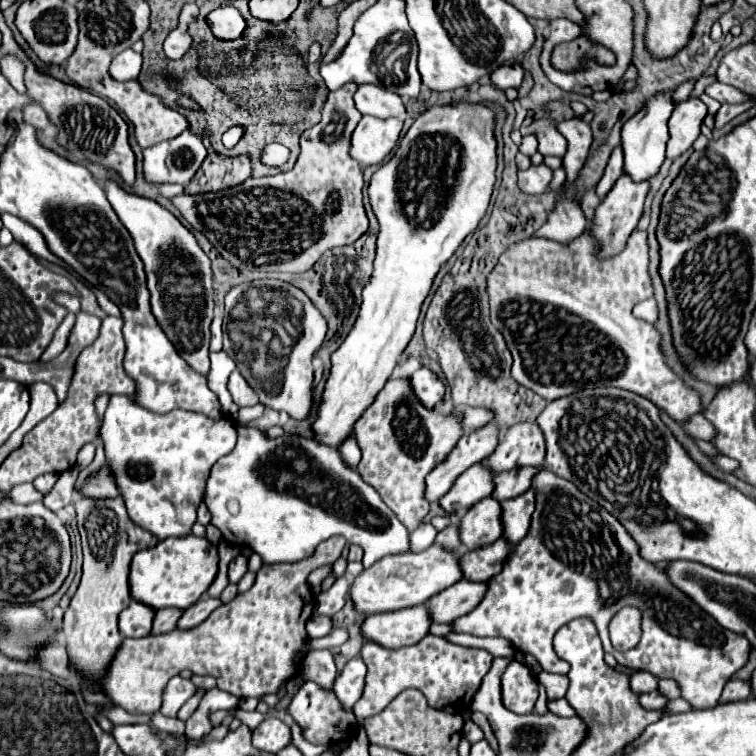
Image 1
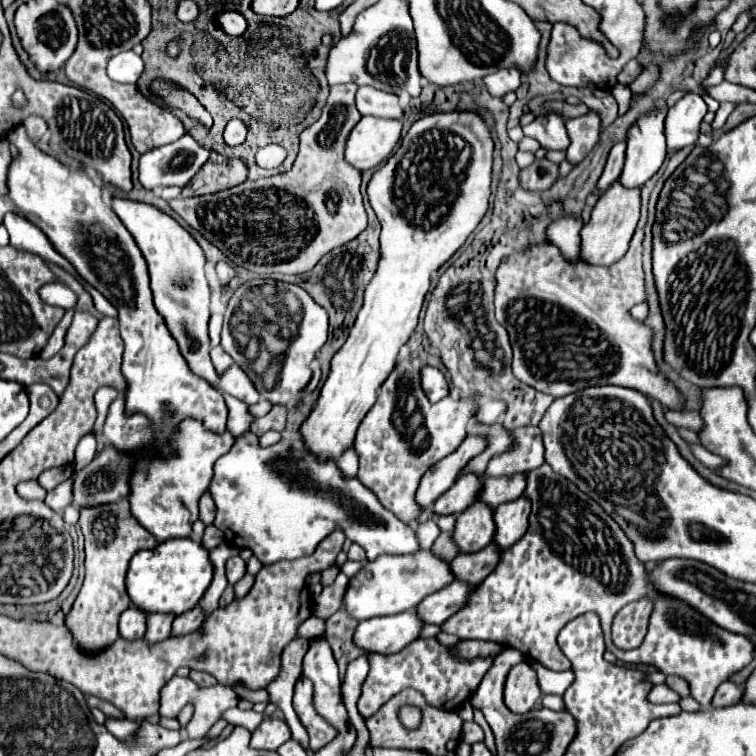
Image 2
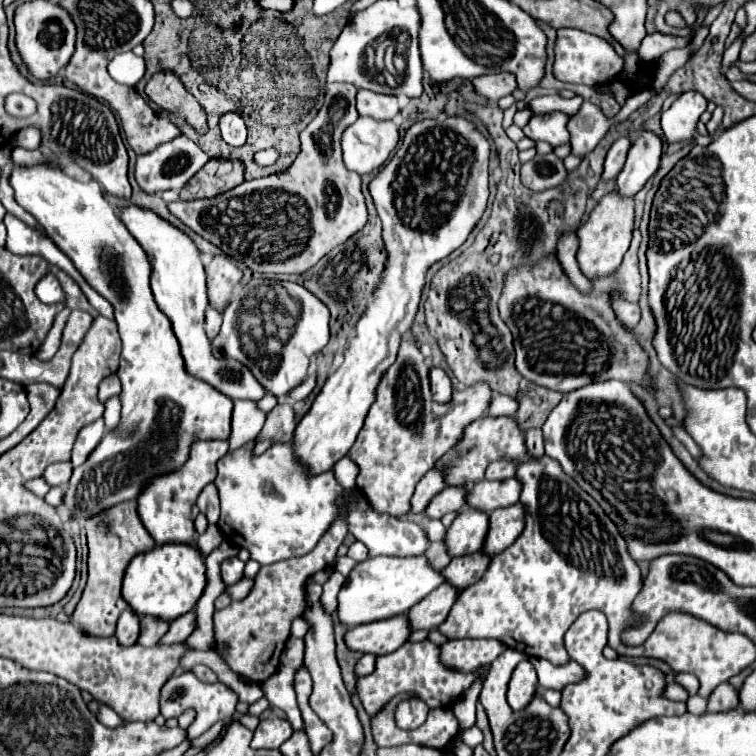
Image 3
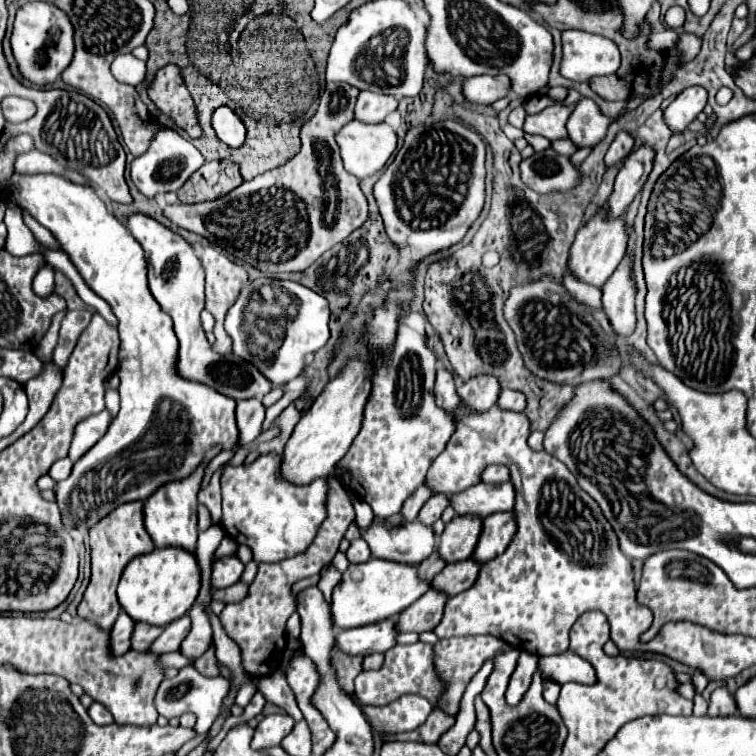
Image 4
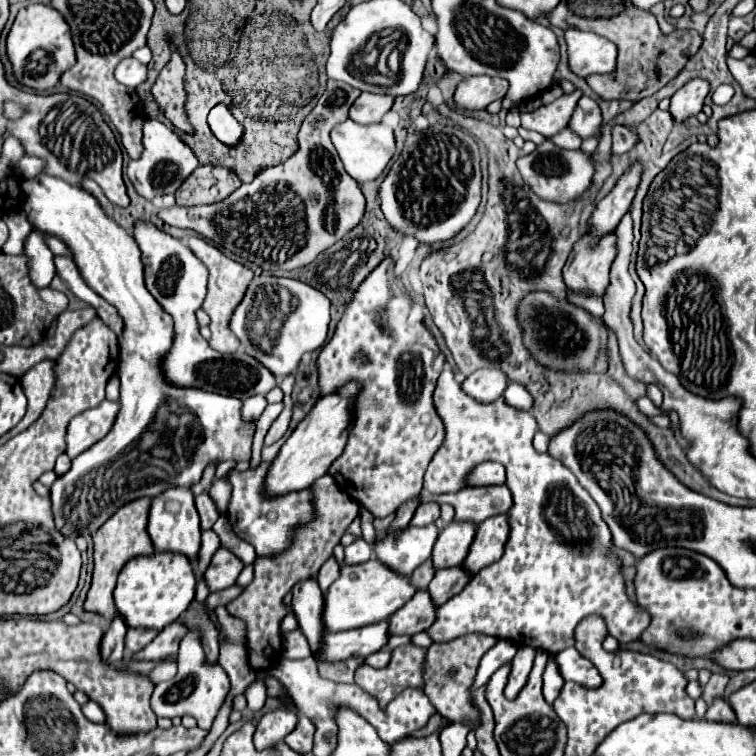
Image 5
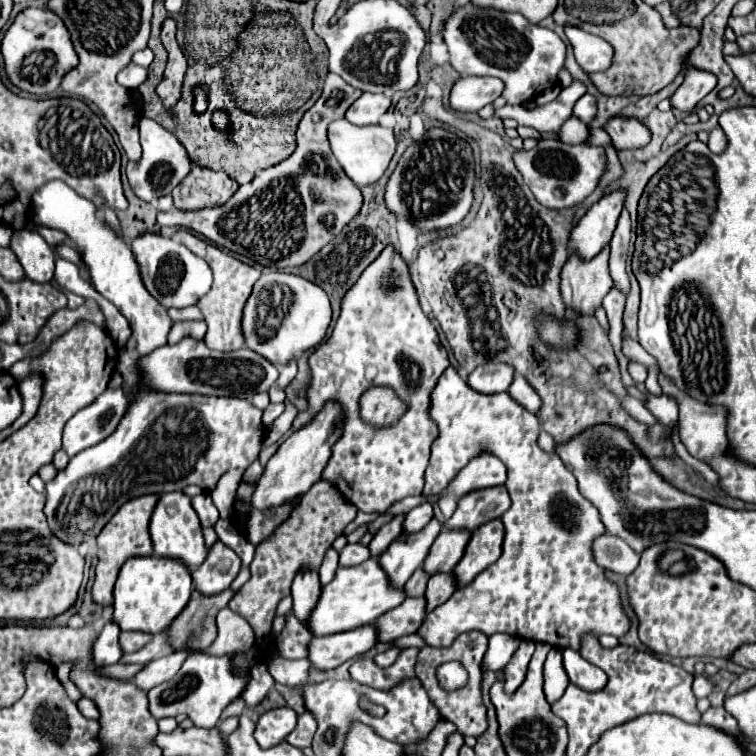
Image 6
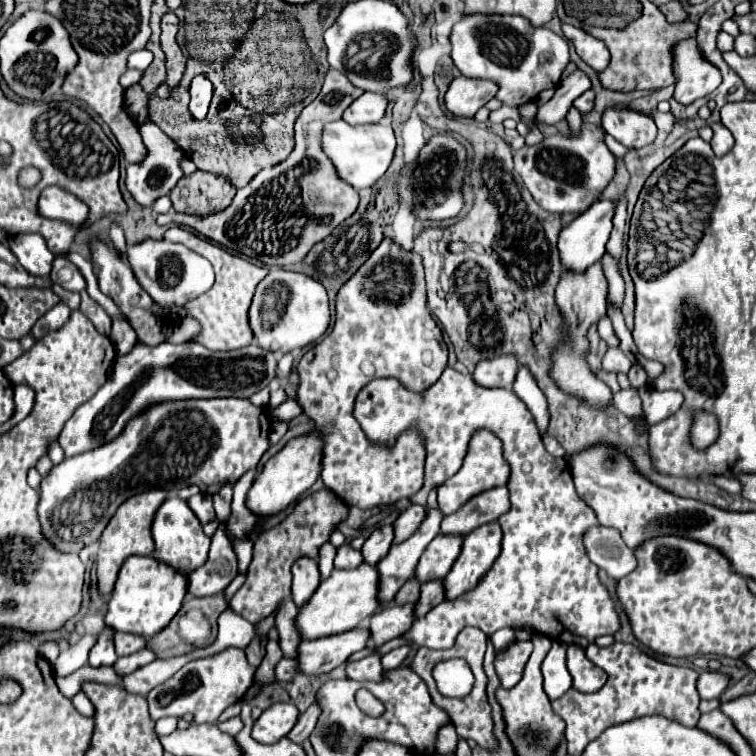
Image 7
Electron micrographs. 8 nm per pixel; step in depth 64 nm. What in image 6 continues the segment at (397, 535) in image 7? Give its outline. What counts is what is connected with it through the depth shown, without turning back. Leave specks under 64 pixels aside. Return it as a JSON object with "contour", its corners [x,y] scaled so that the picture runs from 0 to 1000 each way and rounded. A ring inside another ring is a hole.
{"contour":[[[566,664],[545,672],[545,675],[537,680],[534,690],[532,690],[532,704],[534,704],[534,706],[553,704],[556,698],[561,698],[561,693],[566,693],[566,688],[569,688],[571,683],[574,683],[574,675],[571,675],[571,669],[569,669]]]}

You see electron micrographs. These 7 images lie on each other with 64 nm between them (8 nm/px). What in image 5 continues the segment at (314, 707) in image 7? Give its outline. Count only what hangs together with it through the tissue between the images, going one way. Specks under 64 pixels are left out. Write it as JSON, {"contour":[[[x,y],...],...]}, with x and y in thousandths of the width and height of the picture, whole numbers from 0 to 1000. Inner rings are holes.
{"contour":[[[394,947],[394,960],[392,960],[392,966],[386,966],[378,976],[376,976],[376,981],[386,989],[386,992],[392,992],[392,995],[410,995],[413,992],[413,976],[415,976],[415,958],[405,950],[405,947]]]}

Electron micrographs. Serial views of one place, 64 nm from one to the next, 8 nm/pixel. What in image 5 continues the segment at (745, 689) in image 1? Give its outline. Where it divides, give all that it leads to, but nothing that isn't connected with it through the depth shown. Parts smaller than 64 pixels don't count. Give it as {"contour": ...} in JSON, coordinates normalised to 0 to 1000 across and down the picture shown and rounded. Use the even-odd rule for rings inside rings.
{"contour":[[[950,923],[934,942],[931,947],[939,955],[960,955],[960,958],[974,958],[974,947],[968,942],[968,937],[960,931],[960,926]]]}

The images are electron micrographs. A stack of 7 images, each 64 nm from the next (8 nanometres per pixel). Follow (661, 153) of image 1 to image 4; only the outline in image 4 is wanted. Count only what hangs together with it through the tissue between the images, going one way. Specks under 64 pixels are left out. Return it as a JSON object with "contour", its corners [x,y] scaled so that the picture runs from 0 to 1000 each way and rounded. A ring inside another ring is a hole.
{"contour":[[[849,193],[836,206],[828,209],[823,225],[815,233],[812,251],[802,265],[804,288],[825,286],[828,275],[833,272],[839,259],[847,254],[852,238],[857,235],[857,228],[862,225],[862,209],[865,209],[865,201],[860,193]]]}

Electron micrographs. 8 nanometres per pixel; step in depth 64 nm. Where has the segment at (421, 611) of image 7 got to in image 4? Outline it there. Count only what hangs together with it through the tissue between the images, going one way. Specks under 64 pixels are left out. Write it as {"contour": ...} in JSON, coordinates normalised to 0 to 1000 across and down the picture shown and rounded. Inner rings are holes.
{"contour":[[[624,738],[611,741],[611,743],[601,743],[601,746],[590,746],[590,751],[574,762],[571,778],[582,780],[593,791],[598,791],[606,783],[614,783],[616,778],[622,778],[627,772],[632,754],[635,754],[635,746],[627,743]]]}

